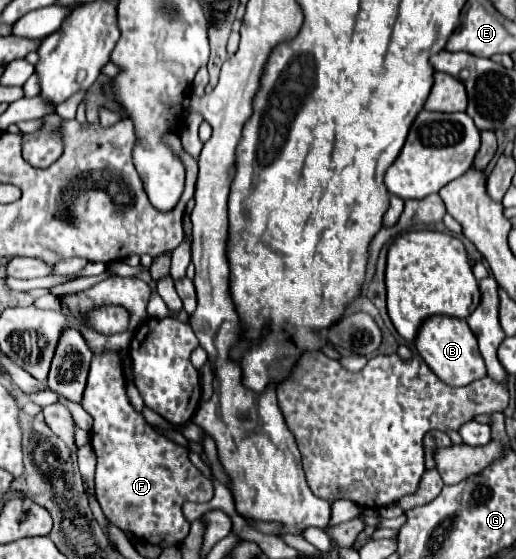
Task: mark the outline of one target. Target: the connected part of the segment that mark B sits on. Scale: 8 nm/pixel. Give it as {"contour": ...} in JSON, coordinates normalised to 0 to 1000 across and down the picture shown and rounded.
{"contour":[[[874,565],[828,569],[804,601],[804,623],[812,637],[828,648],[828,655],[839,662],[839,669],[870,691],[905,691],[944,669],[940,648],[924,623],[924,605],[901,572],[882,572]]]}

